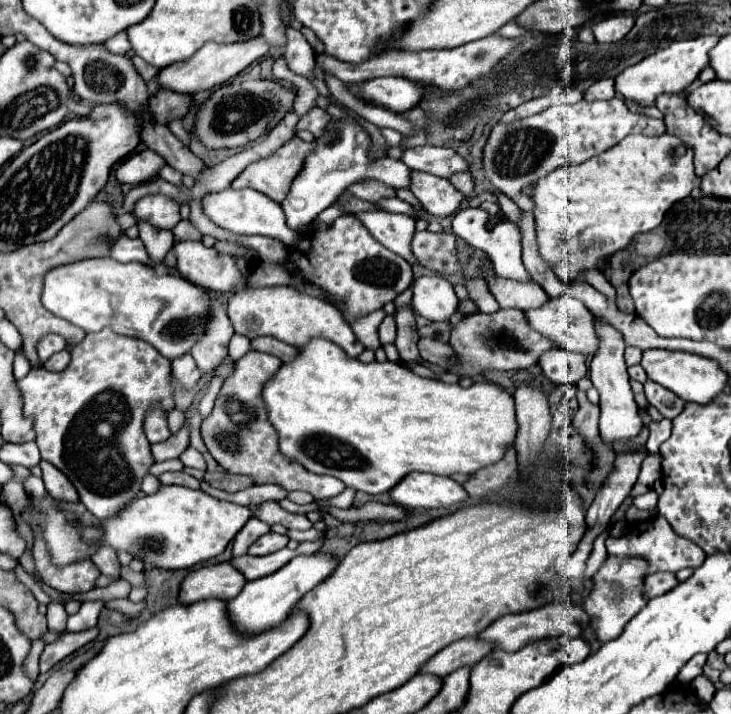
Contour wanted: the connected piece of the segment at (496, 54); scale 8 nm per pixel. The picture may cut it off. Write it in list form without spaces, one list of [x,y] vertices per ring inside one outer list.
[[[485,37],[481,41],[473,41],[473,43],[465,43],[461,47],[453,47],[453,49],[429,49],[429,51],[397,51],[397,53],[383,53],[377,57],[371,57],[369,61],[361,63],[361,65],[349,65],[343,61],[337,61],[325,53],[317,55],[317,67],[323,73],[331,73],[337,79],[341,79],[345,85],[351,83],[365,83],[377,77],[385,77],[385,75],[397,75],[397,77],[407,77],[407,79],[415,79],[427,85],[437,85],[439,89],[461,89],[465,85],[469,85],[469,81],[475,81],[477,77],[483,77],[485,73],[489,73],[493,69],[493,65],[497,65],[497,61],[501,61],[501,57],[505,57],[505,53],[511,53],[515,47],[519,45],[519,41],[513,39],[505,39],[505,37]]]

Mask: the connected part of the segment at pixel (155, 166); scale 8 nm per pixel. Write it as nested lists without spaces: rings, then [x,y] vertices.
[[[145,149],[145,151],[129,155],[115,171],[115,177],[119,183],[139,185],[139,183],[145,183],[145,181],[151,181],[153,177],[157,177],[157,173],[163,165],[165,165],[163,157],[159,157],[151,149]]]

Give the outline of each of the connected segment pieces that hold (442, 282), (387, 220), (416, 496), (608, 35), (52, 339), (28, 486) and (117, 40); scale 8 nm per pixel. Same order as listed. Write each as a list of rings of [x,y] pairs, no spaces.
[[[425,275],[413,281],[413,311],[429,321],[447,321],[459,305],[453,285],[441,275]]]
[[[361,211],[355,217],[365,225],[365,229],[387,249],[401,255],[409,263],[417,263],[409,249],[409,241],[415,233],[415,219],[403,213],[389,211]]]
[[[409,473],[391,491],[393,503],[405,509],[437,509],[451,507],[467,497],[465,489],[451,477],[429,475],[429,473]]]
[[[621,13],[615,17],[607,17],[603,21],[597,21],[591,25],[593,35],[597,39],[597,43],[615,43],[621,37],[625,37],[625,33],[629,33],[629,29],[633,27],[633,15],[629,13]]]
[[[49,333],[49,335],[41,337],[39,343],[37,343],[37,353],[39,353],[41,363],[45,363],[53,353],[57,353],[57,351],[61,351],[61,349],[65,349],[65,339],[63,339],[61,335]]]
[[[31,475],[25,479],[25,491],[31,495],[31,497],[43,497],[47,491],[45,491],[45,485],[43,485],[43,479]]]
[[[121,31],[121,33],[117,33],[115,37],[107,39],[107,41],[105,41],[105,47],[107,47],[109,53],[115,53],[115,55],[125,55],[125,53],[131,49],[125,31]]]

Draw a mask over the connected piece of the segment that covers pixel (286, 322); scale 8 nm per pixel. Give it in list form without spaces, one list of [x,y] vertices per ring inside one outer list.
[[[247,287],[243,291],[237,291],[229,299],[227,313],[229,313],[229,319],[233,321],[235,333],[241,333],[249,339],[271,335],[293,347],[301,347],[311,337],[325,337],[329,341],[335,341],[349,357],[357,357],[365,349],[357,341],[355,333],[345,323],[343,315],[335,305],[331,305],[325,299],[311,297],[307,293],[297,293],[295,287],[261,287],[261,289]]]

